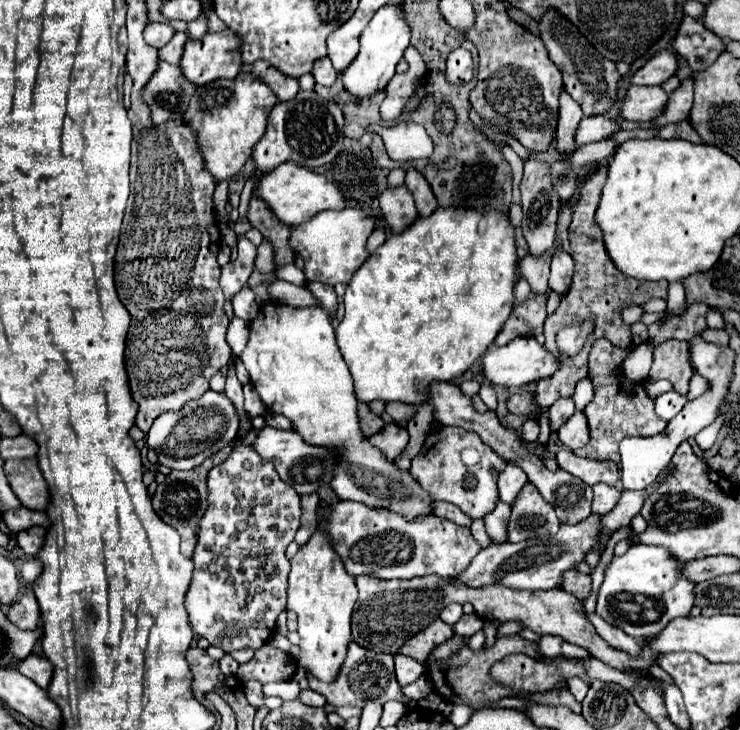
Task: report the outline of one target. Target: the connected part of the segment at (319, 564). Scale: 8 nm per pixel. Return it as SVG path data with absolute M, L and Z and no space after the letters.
M317 526L309 542L291 558L287 594L287 610L293 610L299 618L299 666L323 682L333 682L345 660L347 644L351 642L351 612L359 590L355 578L343 568L339 554L331 548L327 536L323 536L323 528Z

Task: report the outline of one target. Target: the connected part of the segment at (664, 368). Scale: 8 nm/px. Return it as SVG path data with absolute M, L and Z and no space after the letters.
M667 340L654 346L650 379L669 380L677 392L687 394L691 376L693 376L693 366L689 362L689 344L687 342Z

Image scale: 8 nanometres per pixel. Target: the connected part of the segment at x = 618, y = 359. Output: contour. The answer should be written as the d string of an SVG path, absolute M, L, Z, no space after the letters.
M595 340L589 354L589 378L595 386L595 396L585 406L585 416L591 428L591 442L575 452L577 456L591 460L613 460L619 467L619 444L623 438L655 436L667 426L667 422L655 416L653 400L645 392L645 382L629 380L623 374L623 360L629 352L633 352L633 344L631 348L615 348L609 340Z

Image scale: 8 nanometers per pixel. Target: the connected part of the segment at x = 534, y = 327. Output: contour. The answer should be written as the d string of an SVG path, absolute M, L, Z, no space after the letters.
M529 294L523 304L515 304L509 320L505 322L503 330L497 334L495 344L503 346L517 336L537 336L543 334L543 322L547 318L547 294Z

